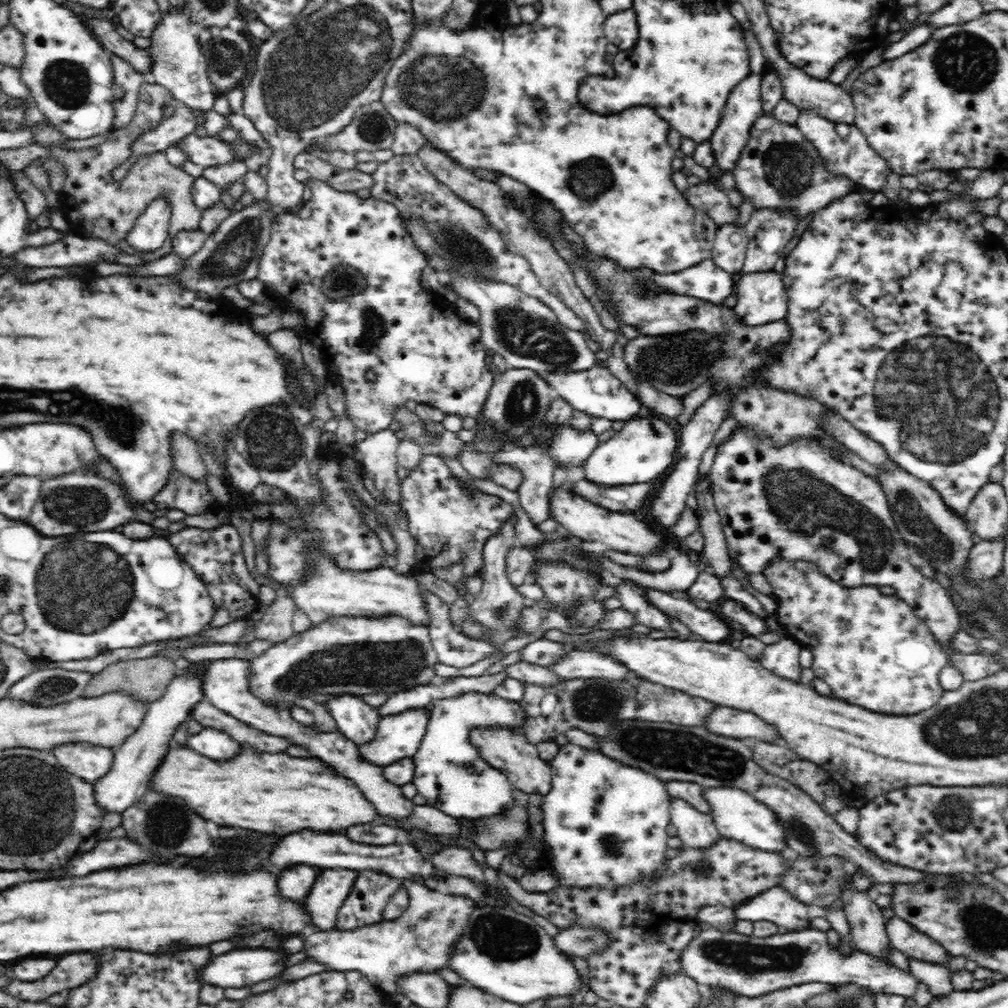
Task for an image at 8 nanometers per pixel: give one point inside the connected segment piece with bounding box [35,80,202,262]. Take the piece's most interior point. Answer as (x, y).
(95, 204)

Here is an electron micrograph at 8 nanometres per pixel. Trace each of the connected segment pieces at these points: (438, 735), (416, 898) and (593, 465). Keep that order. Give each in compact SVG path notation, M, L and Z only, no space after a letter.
M470 692L460 694L447 699L436 699L432 701L432 709L429 711L429 717L426 723L424 736L420 740L418 752L414 754L412 763L414 763L414 778L412 784L416 786L417 794L422 795L426 800L426 805L438 808L440 811L459 819L466 819L469 822L481 820L484 818L494 818L502 816L508 810L514 809L512 792L513 785L509 782L507 775L493 768L471 744L468 731L469 728L478 725L510 725L520 729L521 708L517 701L508 701L497 696L489 694L480 694Z
M405 877L401 880L401 888L408 894L408 906L399 917L388 922L360 925L351 929L316 930L308 936L302 936L302 952L304 960L322 964L335 971L363 972L376 988L386 993L398 992L395 978L406 971L438 972L440 968L448 968L447 952L455 943L455 938L463 931L467 916L476 909L472 897L462 893L448 893L440 886L426 884L424 878Z
M655 416L636 417L624 422L621 430L605 442L599 442L596 448L582 461L582 476L598 487L615 487L636 484L636 482L656 482L674 462L677 449L677 431L666 421Z

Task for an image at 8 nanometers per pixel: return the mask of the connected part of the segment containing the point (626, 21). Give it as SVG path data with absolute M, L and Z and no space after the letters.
M627 8L606 15L604 32L608 42L615 44L618 50L629 49L636 44L638 36L635 12Z

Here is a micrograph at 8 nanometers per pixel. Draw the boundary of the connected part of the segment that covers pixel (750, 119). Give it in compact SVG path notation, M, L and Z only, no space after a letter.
M750 73L728 96L720 122L709 136L709 143L714 157L714 168L720 174L732 172L740 160L740 154L744 150L750 138L750 132L754 128L754 122L761 116L768 114L762 106L760 81L762 74Z

